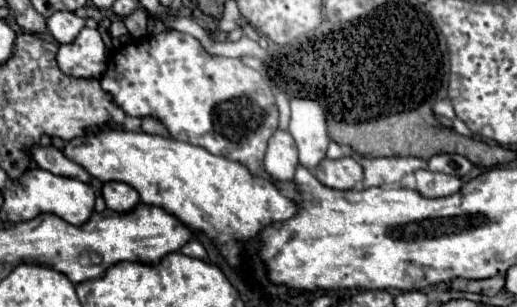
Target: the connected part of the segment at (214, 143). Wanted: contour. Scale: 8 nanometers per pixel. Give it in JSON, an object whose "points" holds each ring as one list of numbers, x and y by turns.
{"points":[[170,31,144,35,122,47,108,63,108,69,102,77,102,89,112,95,124,113,132,117,152,115,168,127,174,139,204,147,212,155,222,155,238,161,256,173,256,169,262,167,266,143,278,129,278,107,272,89,262,89,262,79,258,75,254,79,254,73,256,71,246,67,240,59,212,57,196,37,180,31]]}

